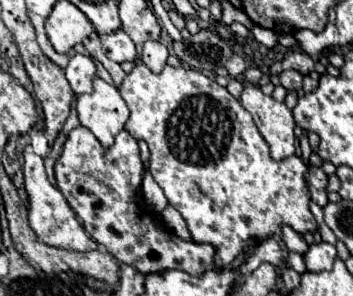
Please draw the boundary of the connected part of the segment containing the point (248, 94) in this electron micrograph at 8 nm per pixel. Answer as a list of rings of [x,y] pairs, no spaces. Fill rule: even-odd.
[[[256,85],[244,87],[240,103],[254,117],[260,135],[270,147],[272,159],[286,159],[296,153],[296,123],[284,103],[276,101],[272,95],[264,95]]]

